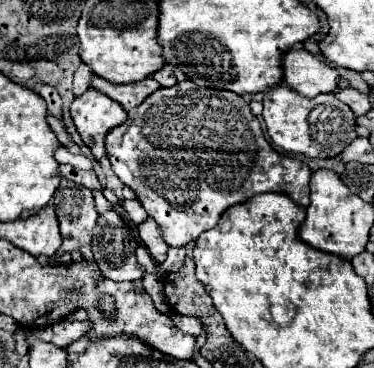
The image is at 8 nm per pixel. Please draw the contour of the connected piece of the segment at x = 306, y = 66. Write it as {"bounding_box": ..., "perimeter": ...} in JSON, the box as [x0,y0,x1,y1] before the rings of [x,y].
{"bounding_box":[282,48,340,98],"perimeter":[[[292,48],[282,54],[282,72],[282,84],[306,98],[314,98],[322,92],[334,92],[340,86],[336,68],[318,60],[304,48]]]}

